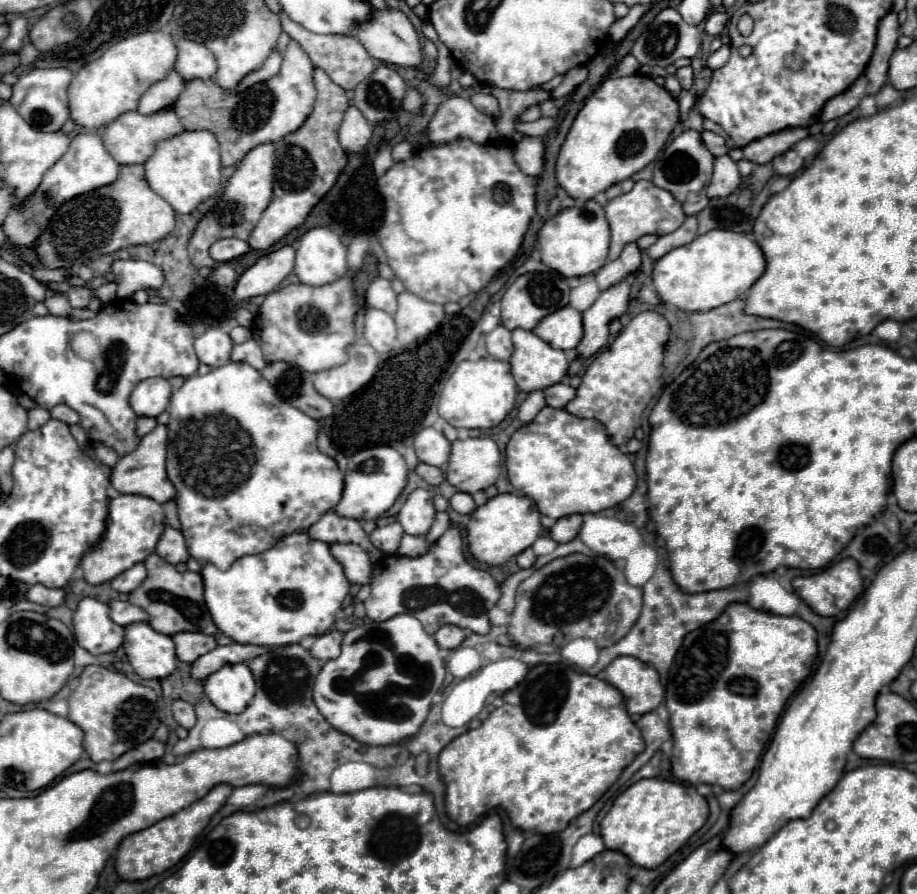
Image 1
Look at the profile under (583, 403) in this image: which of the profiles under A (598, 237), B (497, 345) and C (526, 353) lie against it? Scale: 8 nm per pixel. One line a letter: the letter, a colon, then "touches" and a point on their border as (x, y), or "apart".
A: apart
B: apart
C: apart

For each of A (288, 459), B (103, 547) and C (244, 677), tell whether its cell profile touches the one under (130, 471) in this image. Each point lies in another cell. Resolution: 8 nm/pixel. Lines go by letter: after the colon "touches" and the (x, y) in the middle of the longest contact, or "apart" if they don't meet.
A: touches (165, 465)
B: touches (142, 495)
C: apart

